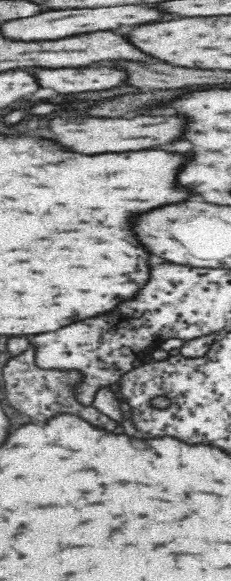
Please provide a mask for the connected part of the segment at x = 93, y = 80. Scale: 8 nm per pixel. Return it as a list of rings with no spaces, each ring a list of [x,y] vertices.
[[[26,68],[42,88],[52,88],[60,94],[86,90],[106,90],[120,86],[124,72],[114,68]]]

